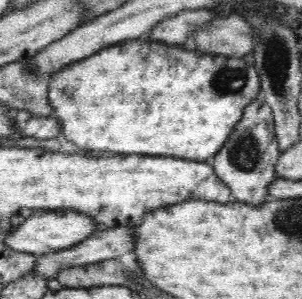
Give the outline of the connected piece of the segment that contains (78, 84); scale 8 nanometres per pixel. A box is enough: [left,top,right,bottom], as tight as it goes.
[48,35,261,162]

